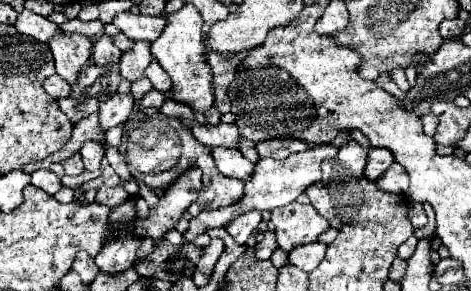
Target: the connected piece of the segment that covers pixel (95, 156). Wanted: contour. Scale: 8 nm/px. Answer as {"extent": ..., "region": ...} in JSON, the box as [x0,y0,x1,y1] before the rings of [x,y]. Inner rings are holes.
{"extent":[80,140,106,170],"region":[[[88,140],[88,142],[84,142],[80,154],[82,154],[82,160],[84,160],[86,170],[98,170],[100,168],[100,162],[102,162],[102,158],[106,154],[106,150],[104,150],[104,146],[100,142]]]}

